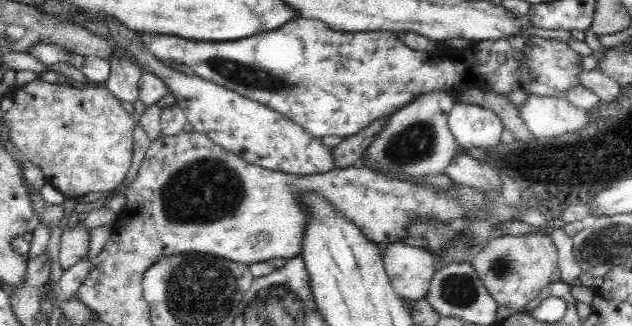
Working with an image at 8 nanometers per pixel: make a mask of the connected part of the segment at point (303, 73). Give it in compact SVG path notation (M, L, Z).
M298 17L290 19L283 27L235 41L202 42L166 35L142 35L140 40L163 63L184 64L196 76L282 114L320 139L326 135L344 138L356 135L376 119L391 115L420 95L437 90L444 90L454 99L465 90L474 89L492 91L498 95L523 89L526 94L563 98L567 90L579 86L578 75L581 73L579 56L557 39L515 36L480 43L469 42L464 47L443 41L438 42L436 51L421 53L406 46L392 31L333 31L322 20Z

